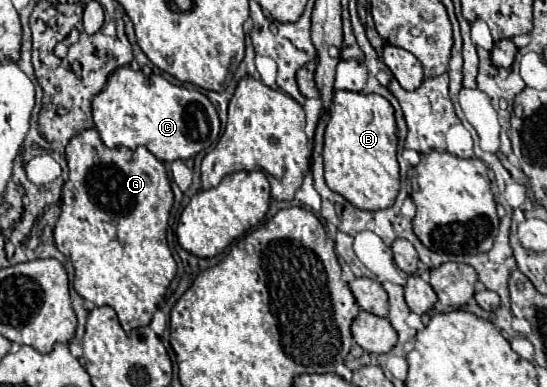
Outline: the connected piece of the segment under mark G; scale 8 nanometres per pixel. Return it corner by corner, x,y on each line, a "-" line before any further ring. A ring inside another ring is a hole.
96,129
76,135
66,147
66,159
70,177
62,187
62,211
54,227
54,241
58,251
74,265
74,289
94,305
110,305
124,331
144,327
152,321
160,299
176,275
176,261
166,241
168,217
174,203
166,169
146,147
136,151
124,147
108,149

